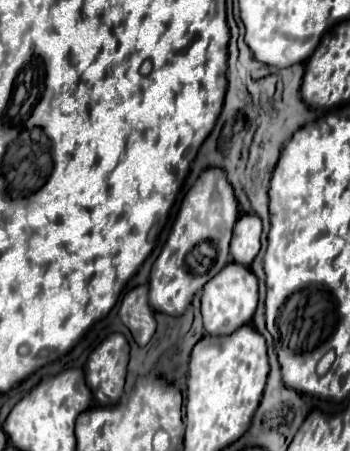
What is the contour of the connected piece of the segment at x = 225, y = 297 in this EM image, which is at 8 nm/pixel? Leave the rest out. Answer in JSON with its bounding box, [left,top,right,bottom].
[202,263,258,335]

